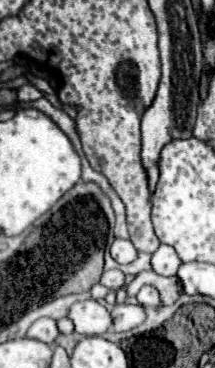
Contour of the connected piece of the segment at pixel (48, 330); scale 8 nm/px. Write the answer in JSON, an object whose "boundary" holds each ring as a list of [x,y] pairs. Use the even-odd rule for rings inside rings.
{"boundary":[[[42,317],[42,319],[34,321],[32,327],[28,329],[28,337],[44,341],[44,343],[54,343],[54,339],[58,337],[58,333],[60,331],[56,327],[56,321],[50,319],[50,317]]]}

